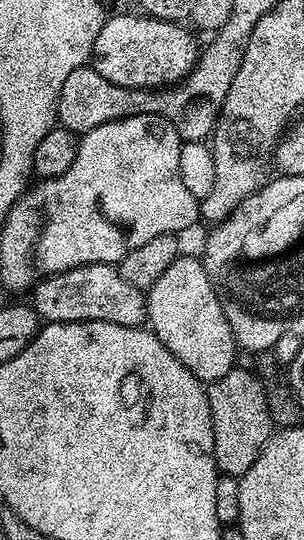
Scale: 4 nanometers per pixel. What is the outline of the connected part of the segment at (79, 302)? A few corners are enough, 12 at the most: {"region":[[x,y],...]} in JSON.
{"region":[[81,265],[32,290],[43,322],[147,324],[146,293],[114,265]]}

